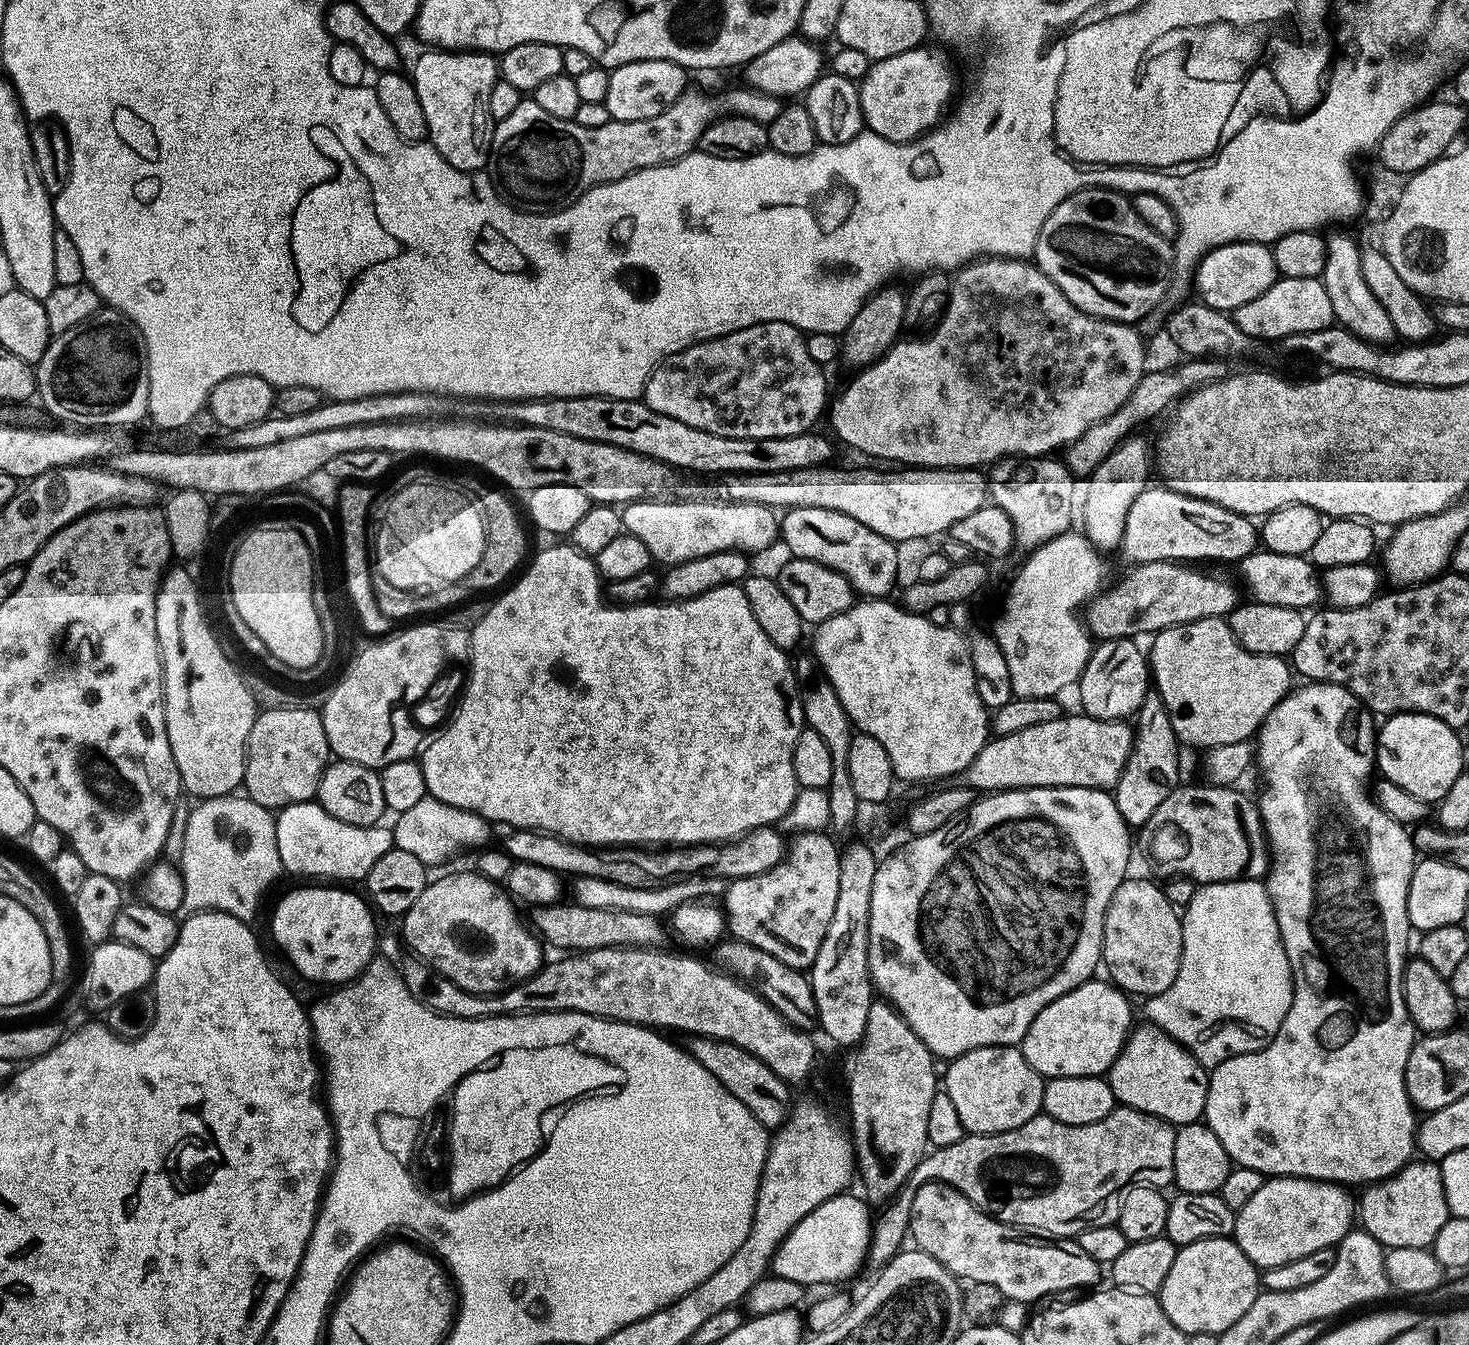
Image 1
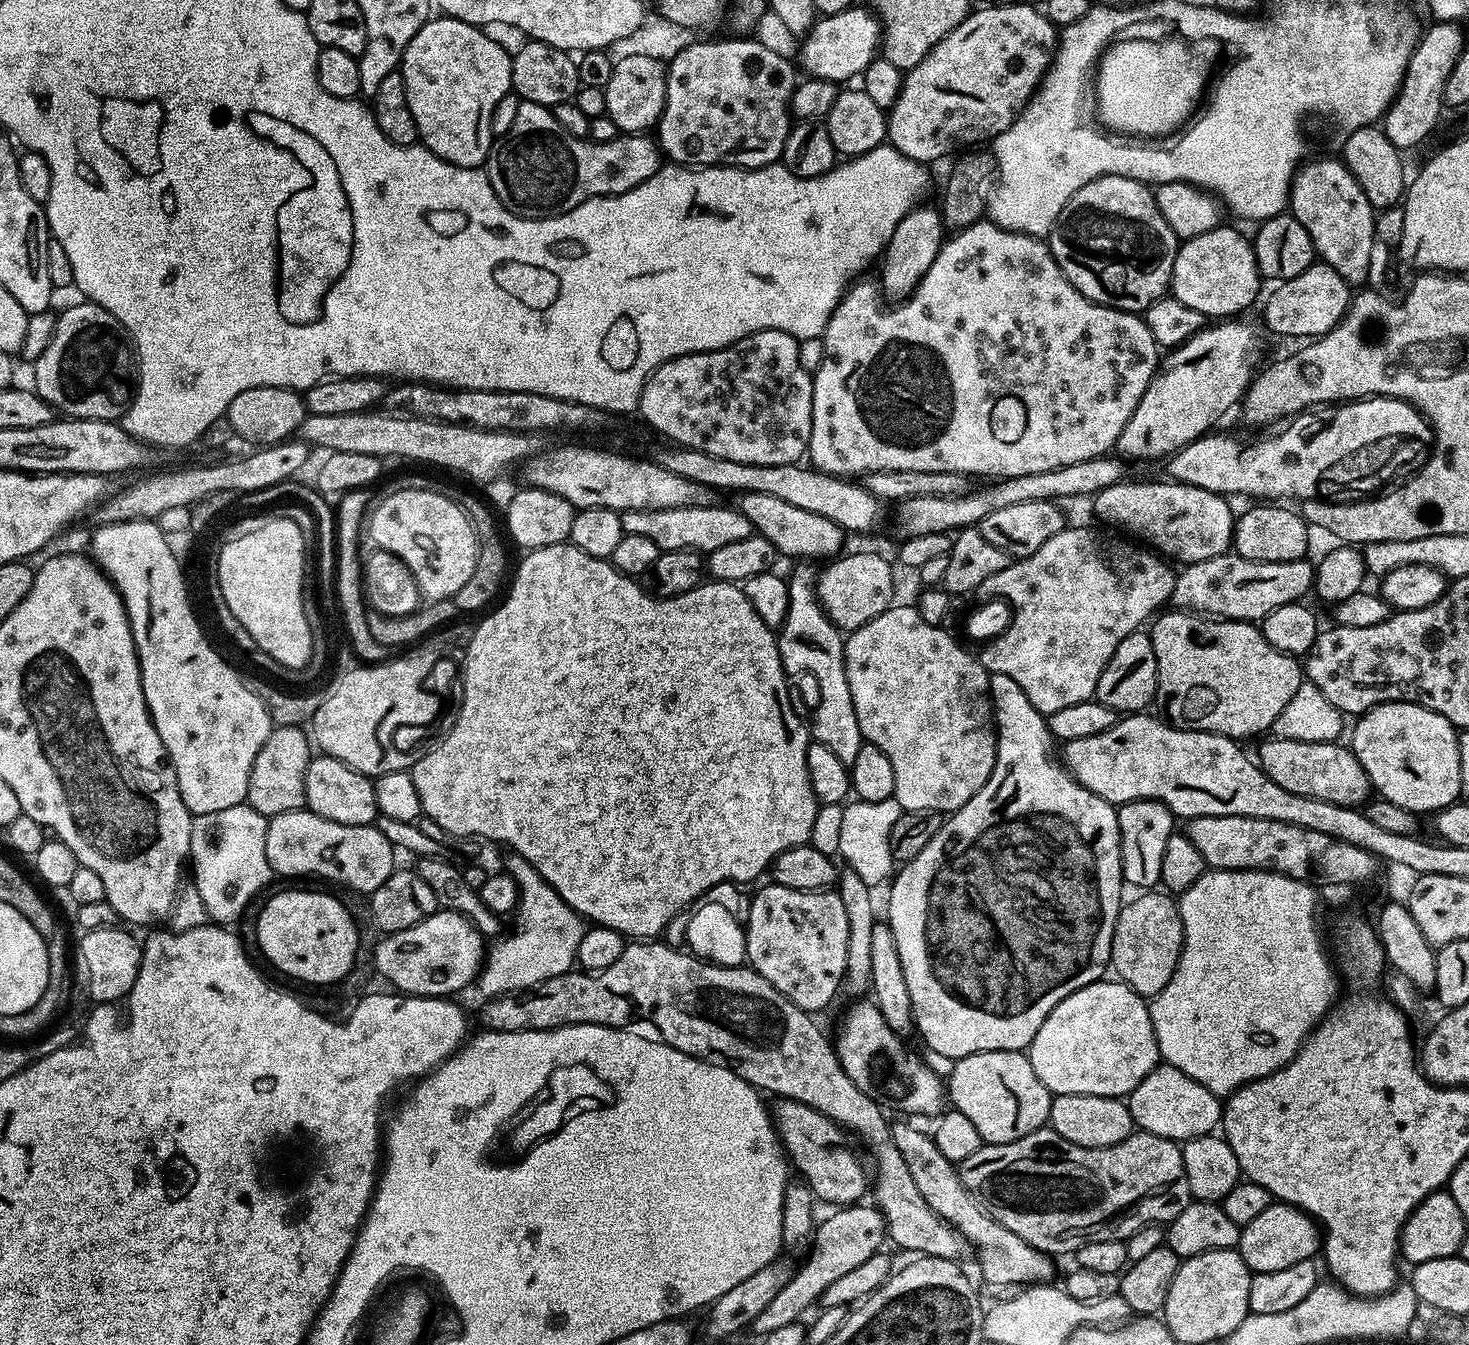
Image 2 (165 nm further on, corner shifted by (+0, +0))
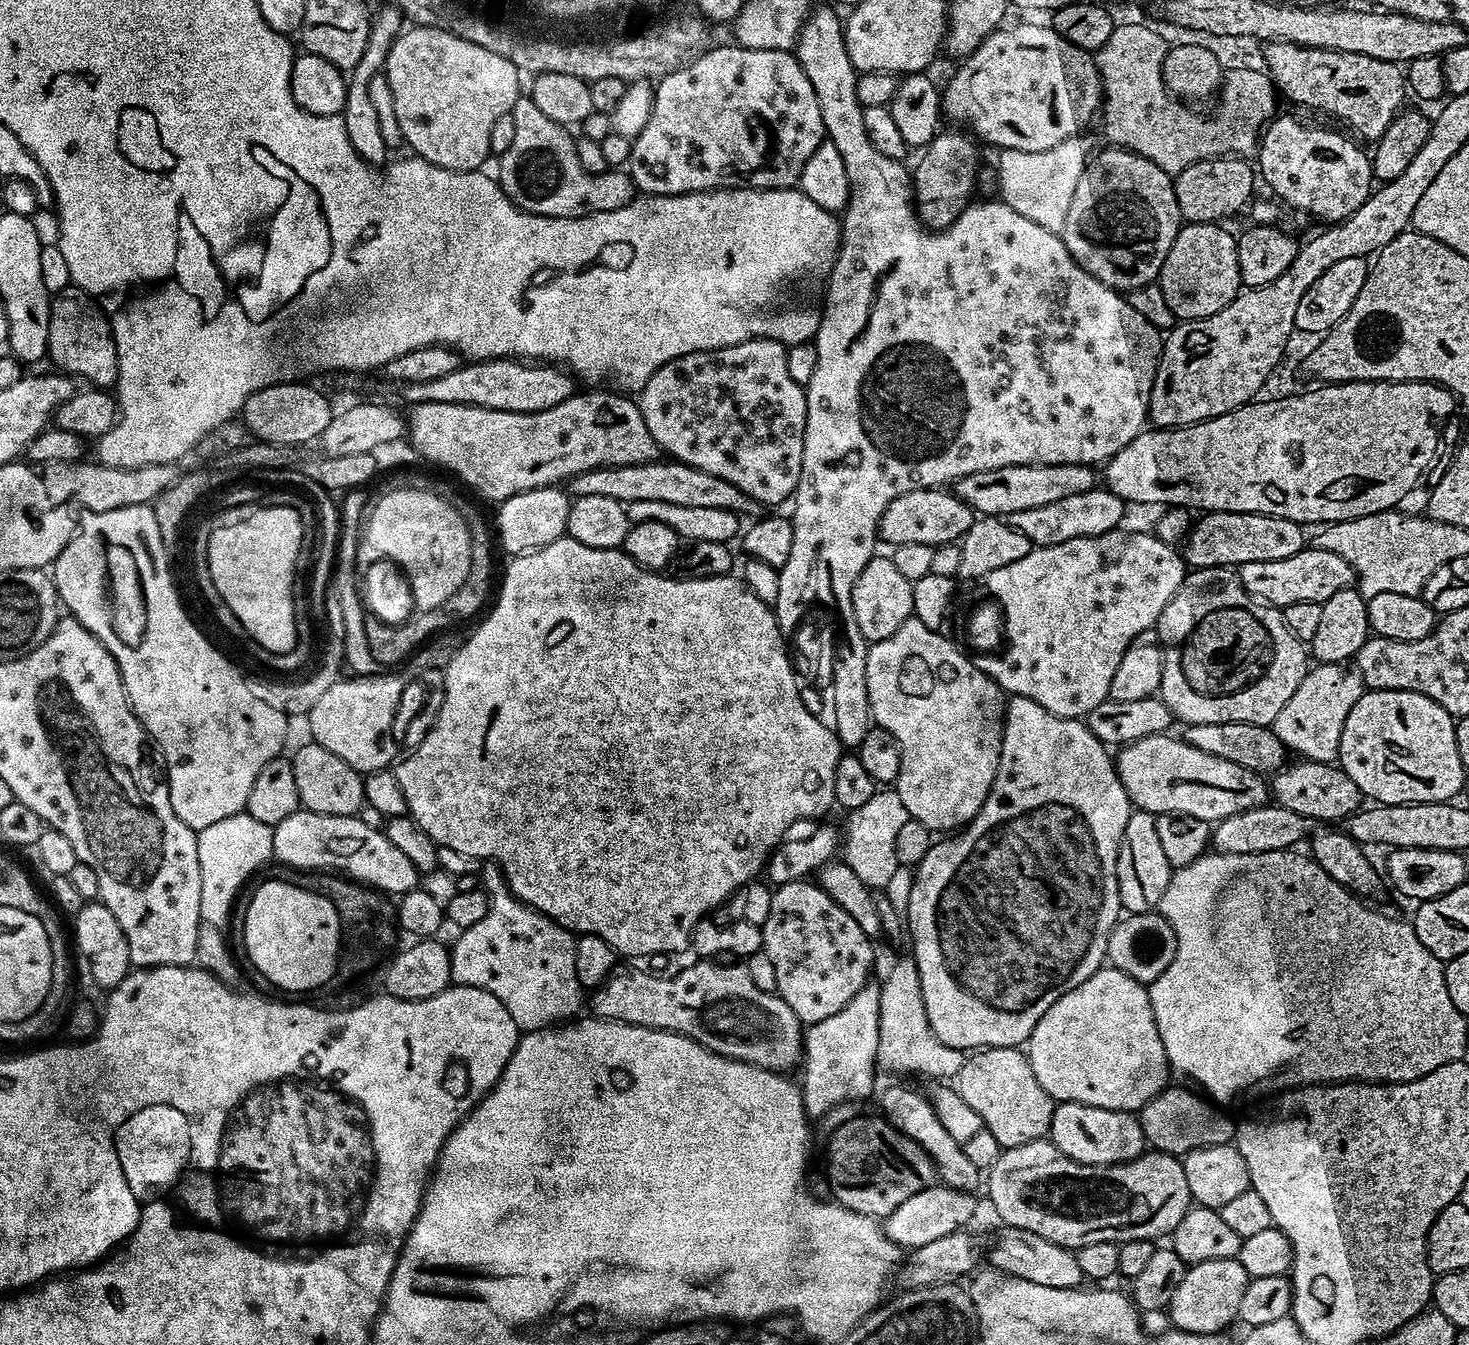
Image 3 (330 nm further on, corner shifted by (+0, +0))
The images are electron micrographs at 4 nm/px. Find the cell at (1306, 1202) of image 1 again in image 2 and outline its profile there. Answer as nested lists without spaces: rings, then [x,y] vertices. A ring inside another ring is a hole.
[[[1283,1202],[1266,1206],[1254,1222],[1243,1225],[1238,1245],[1240,1257],[1253,1273],[1286,1270],[1286,1266],[1294,1266],[1294,1262],[1313,1259],[1321,1248],[1322,1232],[1316,1221],[1300,1208]]]

